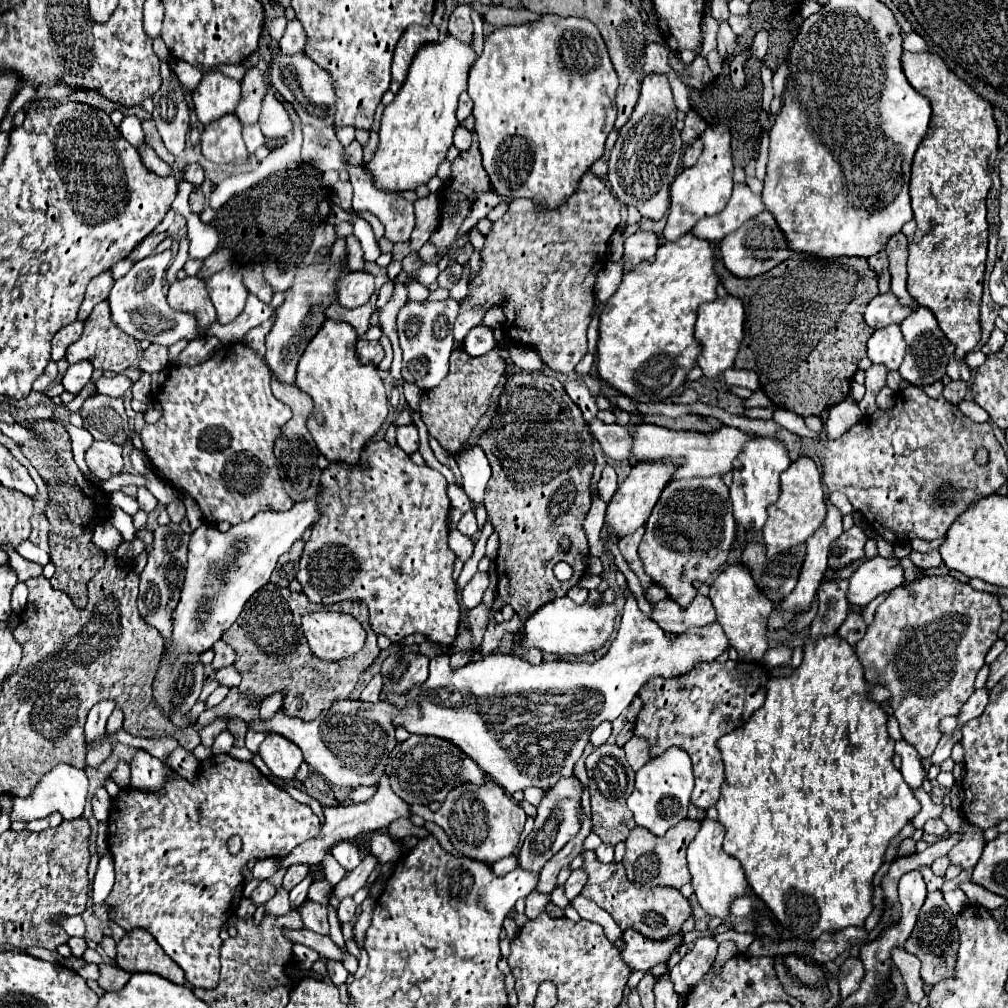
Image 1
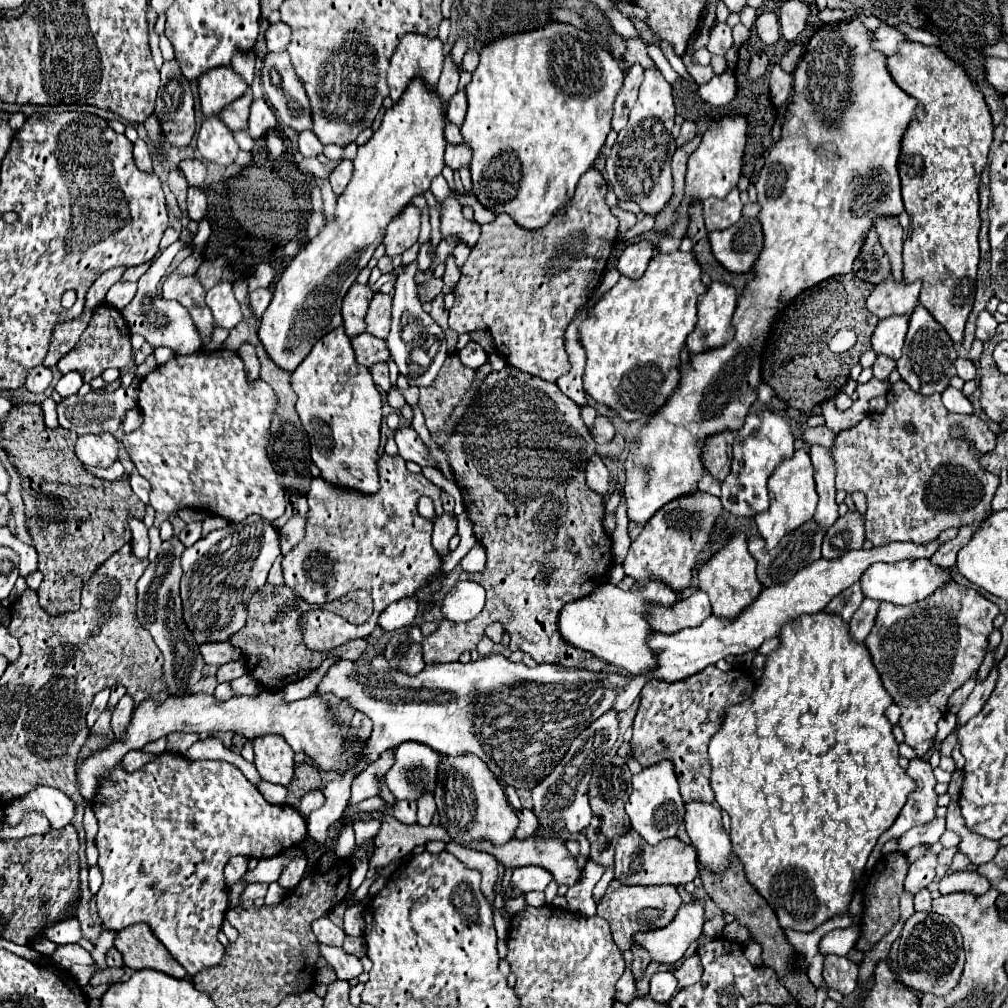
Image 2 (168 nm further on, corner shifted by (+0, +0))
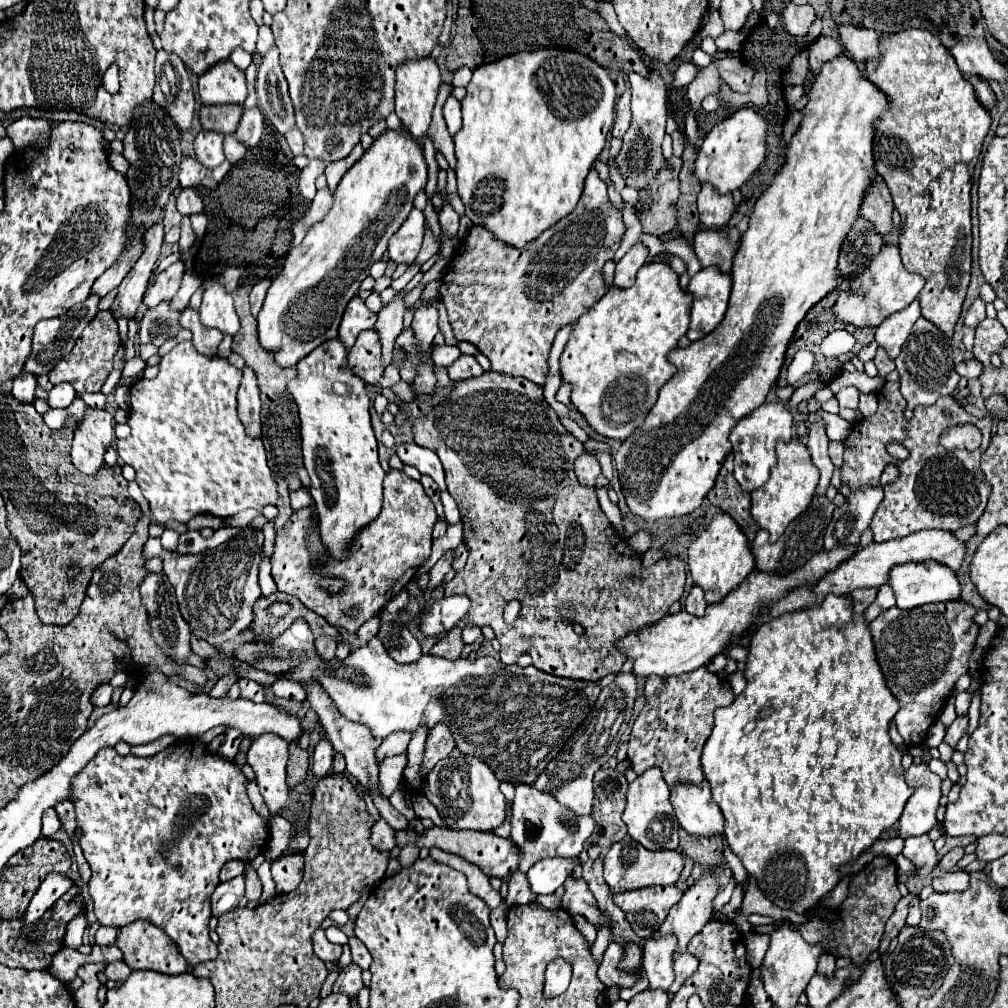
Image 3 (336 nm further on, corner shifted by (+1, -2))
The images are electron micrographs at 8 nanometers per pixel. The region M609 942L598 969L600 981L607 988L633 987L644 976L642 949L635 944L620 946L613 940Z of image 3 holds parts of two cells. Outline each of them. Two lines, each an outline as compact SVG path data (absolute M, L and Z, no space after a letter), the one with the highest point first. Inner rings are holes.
M613 940L609 942L609 946L607 946L607 950L598 969L600 981L607 988L611 988L612 986L618 986L620 988L633 987L644 976L642 966L639 966L633 971L621 969L619 965L621 965L621 961L625 958L624 946L620 946Z
M625 944L625 958L621 961L621 969L625 971L633 971L642 966L642 949L635 944Z

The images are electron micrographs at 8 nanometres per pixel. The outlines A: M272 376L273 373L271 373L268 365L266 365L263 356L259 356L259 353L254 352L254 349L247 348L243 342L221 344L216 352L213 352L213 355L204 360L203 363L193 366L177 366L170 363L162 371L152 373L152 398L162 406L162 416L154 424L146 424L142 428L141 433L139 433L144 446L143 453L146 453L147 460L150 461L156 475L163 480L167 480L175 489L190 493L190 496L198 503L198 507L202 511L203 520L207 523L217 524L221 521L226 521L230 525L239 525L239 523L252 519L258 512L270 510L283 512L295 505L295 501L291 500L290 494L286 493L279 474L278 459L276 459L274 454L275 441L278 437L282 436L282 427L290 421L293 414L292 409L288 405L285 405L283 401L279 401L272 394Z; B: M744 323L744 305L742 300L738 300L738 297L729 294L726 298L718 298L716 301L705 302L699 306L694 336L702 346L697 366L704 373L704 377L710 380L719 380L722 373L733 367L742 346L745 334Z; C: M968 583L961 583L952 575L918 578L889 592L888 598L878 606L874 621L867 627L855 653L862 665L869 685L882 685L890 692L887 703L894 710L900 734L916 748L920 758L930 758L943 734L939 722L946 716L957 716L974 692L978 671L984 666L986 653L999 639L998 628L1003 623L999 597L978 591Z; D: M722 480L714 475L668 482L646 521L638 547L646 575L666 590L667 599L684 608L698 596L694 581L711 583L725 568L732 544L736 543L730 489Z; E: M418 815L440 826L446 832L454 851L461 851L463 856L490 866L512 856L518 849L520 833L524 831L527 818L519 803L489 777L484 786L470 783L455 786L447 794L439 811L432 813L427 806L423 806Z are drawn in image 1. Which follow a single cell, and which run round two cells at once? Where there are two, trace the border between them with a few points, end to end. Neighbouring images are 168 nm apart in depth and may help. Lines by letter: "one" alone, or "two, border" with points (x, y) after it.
A: one
B: one
C: one
D: one
E: one

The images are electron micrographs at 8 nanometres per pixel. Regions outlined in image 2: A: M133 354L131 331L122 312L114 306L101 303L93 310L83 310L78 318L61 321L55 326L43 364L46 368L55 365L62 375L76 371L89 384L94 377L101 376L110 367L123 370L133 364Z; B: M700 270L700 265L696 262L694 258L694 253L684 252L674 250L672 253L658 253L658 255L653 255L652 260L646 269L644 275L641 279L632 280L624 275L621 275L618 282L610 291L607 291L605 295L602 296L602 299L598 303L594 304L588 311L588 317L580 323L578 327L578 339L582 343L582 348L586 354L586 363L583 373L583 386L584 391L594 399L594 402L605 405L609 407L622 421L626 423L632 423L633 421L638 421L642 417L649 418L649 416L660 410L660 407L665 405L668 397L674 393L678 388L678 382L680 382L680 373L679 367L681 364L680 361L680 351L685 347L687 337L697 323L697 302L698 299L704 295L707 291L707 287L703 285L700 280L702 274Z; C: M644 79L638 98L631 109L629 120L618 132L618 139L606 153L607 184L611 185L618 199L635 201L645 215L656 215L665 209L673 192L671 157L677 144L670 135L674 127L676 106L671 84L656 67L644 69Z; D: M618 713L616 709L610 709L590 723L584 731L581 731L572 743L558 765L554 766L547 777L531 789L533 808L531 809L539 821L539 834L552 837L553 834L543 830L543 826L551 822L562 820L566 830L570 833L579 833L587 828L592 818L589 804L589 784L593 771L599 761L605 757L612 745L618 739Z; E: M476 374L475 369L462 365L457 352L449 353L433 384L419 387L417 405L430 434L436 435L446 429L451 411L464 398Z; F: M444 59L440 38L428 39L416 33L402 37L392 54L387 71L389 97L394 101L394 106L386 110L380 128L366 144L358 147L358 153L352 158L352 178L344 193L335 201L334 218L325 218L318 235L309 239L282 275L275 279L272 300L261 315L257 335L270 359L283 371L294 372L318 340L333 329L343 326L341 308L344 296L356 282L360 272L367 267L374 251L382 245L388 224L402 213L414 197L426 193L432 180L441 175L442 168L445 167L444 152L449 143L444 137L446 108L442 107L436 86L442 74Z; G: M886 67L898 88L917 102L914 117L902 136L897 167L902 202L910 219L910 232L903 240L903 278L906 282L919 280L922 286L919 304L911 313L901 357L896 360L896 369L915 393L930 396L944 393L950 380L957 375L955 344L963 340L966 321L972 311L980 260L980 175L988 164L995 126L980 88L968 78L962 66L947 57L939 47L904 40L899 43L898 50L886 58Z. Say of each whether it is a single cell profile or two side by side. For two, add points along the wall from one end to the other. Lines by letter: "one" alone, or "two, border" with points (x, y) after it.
A: two, border (93, 310), (87, 325), (81, 332), (75, 345), (56, 365)
B: one
C: one
D: one
E: one
F: two, border (435, 90), (430, 89), (416, 77), (405, 88), (395, 104)
G: two, border (918, 304), (944, 329), (954, 344)

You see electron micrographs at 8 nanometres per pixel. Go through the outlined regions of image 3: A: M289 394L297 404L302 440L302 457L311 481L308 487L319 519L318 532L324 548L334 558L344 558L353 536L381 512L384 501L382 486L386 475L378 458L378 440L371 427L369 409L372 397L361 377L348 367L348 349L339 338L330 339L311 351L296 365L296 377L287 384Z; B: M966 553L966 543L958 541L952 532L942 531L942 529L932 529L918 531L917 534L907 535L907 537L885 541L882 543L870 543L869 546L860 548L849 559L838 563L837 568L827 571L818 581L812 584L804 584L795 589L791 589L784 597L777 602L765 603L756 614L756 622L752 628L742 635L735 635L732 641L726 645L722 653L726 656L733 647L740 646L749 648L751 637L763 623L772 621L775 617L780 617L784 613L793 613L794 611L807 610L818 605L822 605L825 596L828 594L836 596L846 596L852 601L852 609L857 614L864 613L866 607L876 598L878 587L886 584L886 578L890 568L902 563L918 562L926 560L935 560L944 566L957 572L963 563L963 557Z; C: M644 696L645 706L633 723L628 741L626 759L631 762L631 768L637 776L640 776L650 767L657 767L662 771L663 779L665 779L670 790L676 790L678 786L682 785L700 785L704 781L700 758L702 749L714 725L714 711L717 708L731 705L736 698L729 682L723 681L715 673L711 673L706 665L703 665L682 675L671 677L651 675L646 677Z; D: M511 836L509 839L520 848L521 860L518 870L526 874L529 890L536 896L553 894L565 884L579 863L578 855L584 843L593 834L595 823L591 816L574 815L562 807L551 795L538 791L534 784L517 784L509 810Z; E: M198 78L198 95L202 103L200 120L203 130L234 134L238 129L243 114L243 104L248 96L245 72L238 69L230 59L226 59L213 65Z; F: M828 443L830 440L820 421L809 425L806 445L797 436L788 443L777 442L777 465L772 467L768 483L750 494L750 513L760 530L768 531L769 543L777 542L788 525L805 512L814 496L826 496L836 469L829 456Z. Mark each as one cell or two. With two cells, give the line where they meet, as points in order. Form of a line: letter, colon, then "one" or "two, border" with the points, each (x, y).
A: one
B: two, border (877, 588), (873, 586), (858, 587), (845, 595)
C: one
D: two, border (576, 858), (565, 856), (541, 858), (526, 871), (526, 874)
E: two, border (202, 106), (223, 103), (235, 103), (242, 106)
F: two, border (806, 445), (809, 458), (819, 475), (814, 489), (815, 495)

